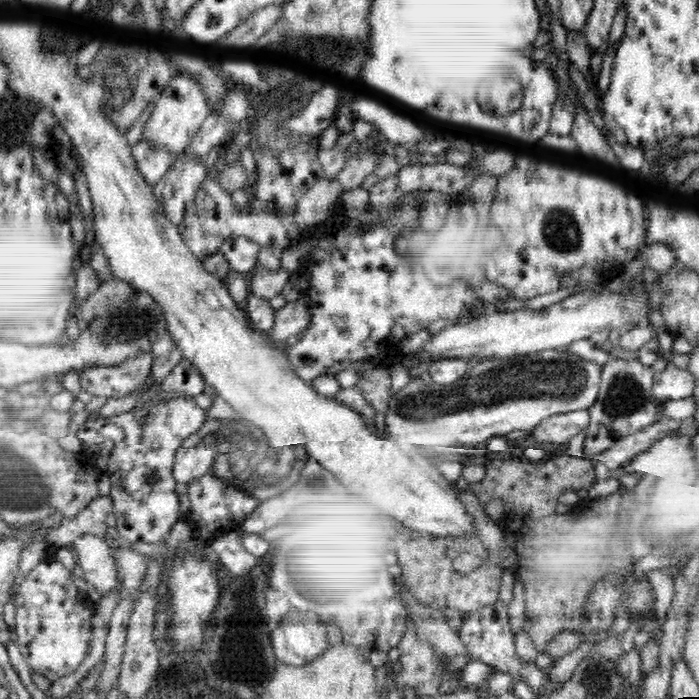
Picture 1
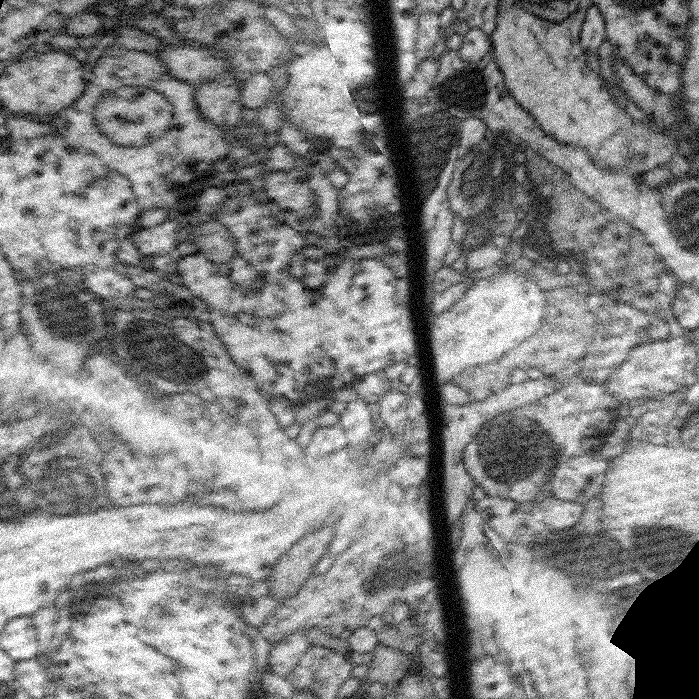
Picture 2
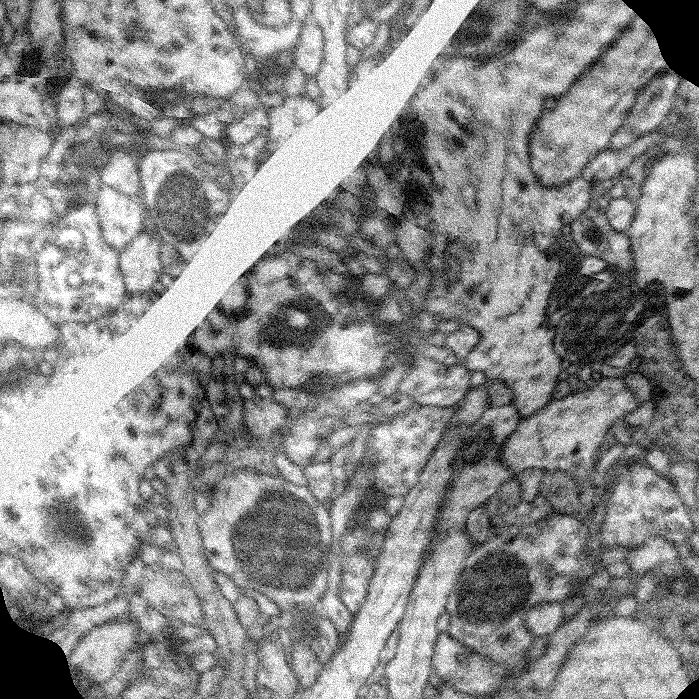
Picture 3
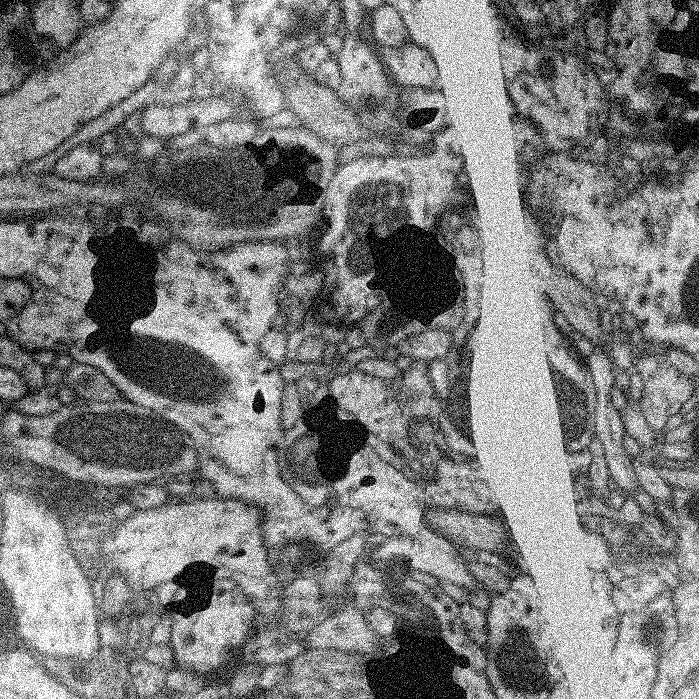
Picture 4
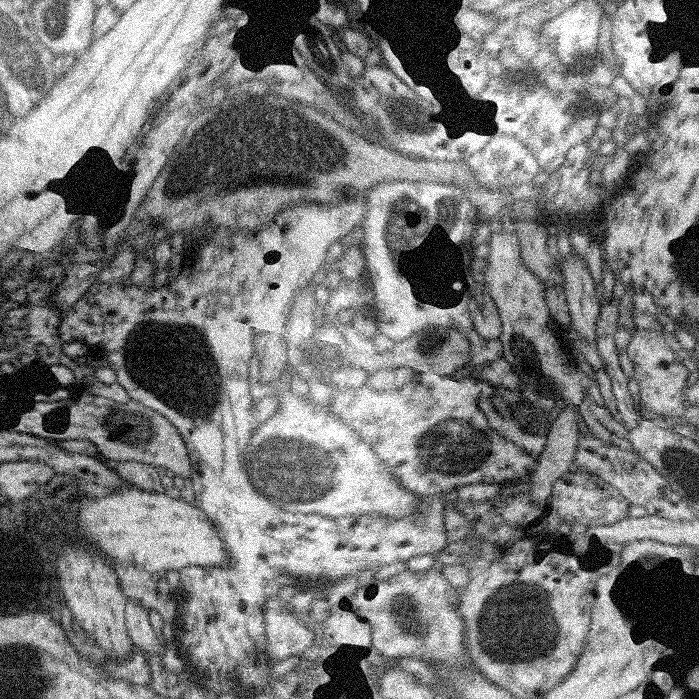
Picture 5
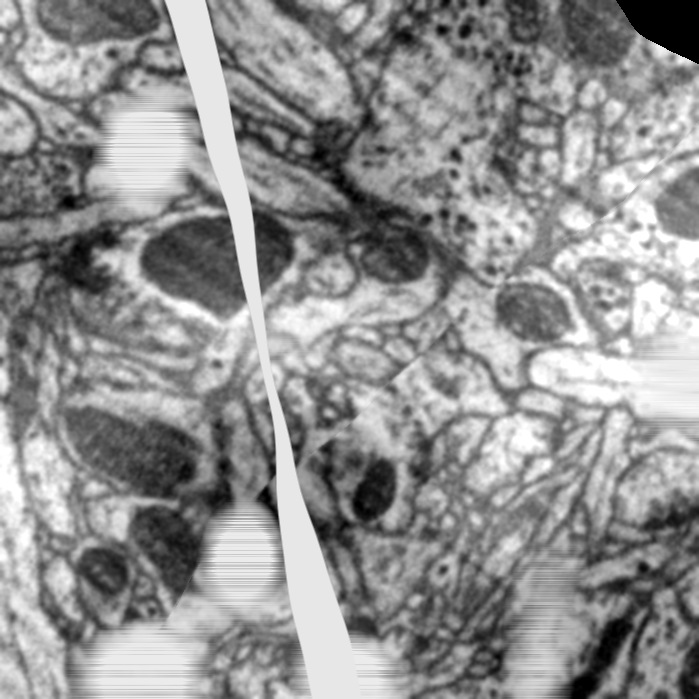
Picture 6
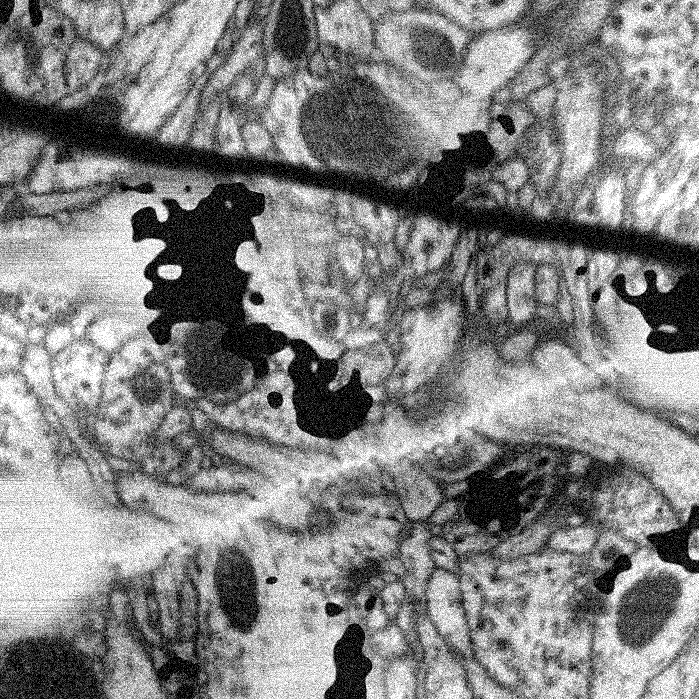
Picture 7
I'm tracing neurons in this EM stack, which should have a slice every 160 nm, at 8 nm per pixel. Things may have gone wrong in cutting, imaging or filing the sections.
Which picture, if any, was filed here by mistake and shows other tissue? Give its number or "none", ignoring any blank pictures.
none

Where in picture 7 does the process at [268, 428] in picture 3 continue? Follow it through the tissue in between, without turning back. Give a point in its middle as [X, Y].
[491, 273]

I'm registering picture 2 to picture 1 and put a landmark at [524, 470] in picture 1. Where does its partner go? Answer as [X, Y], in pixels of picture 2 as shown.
[477, 231]

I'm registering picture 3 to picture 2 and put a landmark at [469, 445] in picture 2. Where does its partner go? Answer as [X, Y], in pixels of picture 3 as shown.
[452, 565]

